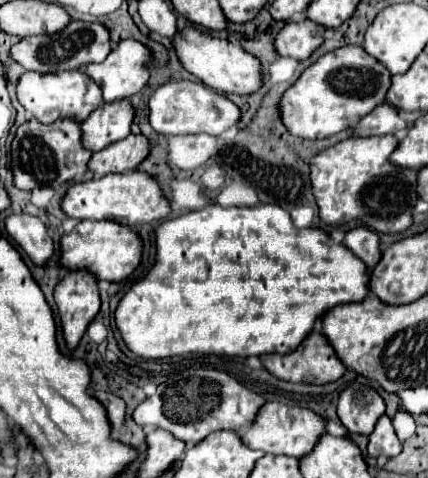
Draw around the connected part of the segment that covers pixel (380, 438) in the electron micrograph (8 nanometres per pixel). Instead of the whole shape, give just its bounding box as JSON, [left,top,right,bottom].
[368,415,402,457]

